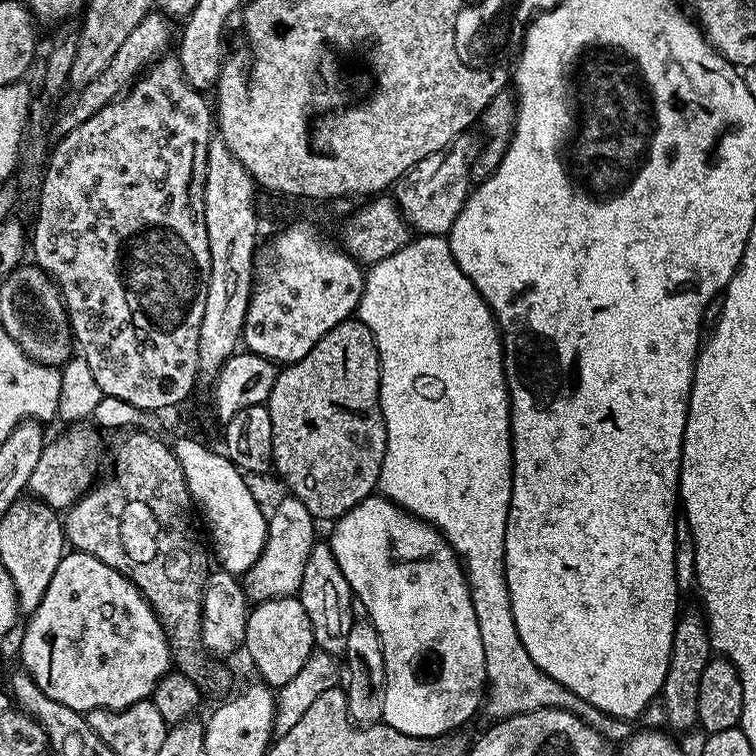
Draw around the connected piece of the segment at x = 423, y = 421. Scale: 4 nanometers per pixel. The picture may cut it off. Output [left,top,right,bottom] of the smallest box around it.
[358,236,630,742]

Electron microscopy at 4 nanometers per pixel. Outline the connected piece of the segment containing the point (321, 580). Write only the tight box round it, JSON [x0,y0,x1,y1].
[298,542,354,658]

